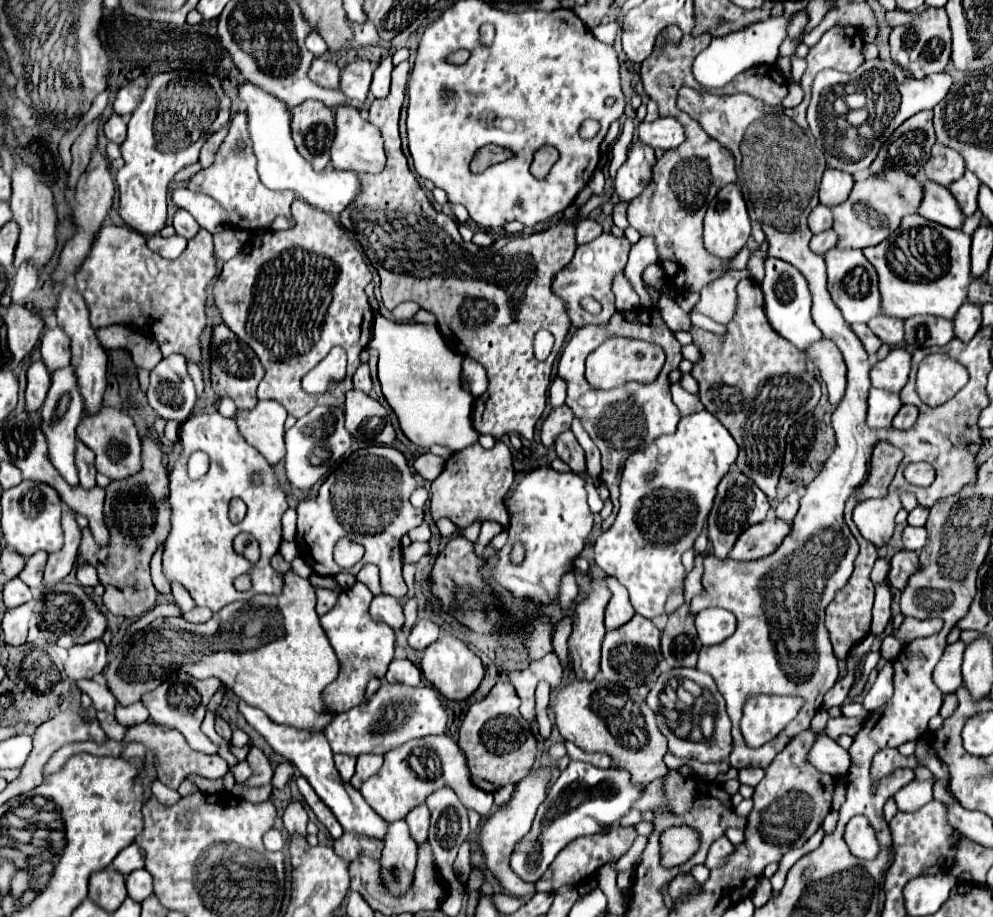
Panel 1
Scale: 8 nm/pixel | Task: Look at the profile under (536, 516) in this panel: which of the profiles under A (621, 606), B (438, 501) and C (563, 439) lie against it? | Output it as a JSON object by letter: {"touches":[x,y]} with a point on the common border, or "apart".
{"A":"apart","B":{"touches":[509,517]},"C":{"touches":[577,474]}}

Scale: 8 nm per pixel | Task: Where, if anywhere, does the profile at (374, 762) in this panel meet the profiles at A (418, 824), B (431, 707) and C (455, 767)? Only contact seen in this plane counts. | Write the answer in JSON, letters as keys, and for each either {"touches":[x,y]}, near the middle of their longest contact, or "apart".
{"A":"apart","B":{"touches":[370,752]},"C":{"touches":[374,774]}}

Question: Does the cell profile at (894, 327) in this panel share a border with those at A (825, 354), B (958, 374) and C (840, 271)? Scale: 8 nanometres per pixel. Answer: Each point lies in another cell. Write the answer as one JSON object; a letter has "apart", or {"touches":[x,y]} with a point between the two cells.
{"A":"apart","B":"apart","C":{"touches":[874,317]}}

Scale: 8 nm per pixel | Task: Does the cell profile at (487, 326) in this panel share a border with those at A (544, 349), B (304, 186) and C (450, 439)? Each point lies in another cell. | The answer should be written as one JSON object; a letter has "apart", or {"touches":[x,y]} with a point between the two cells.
{"A":{"touches":[533,344]},"B":{"touches":[355,197]},"C":{"touches":[446,343]}}

